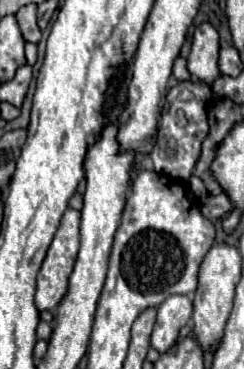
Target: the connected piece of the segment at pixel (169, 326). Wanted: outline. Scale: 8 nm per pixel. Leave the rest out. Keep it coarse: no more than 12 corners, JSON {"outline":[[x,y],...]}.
{"outline":[[174,294],[158,306],[152,348],[166,352],[190,320],[190,296]]}

